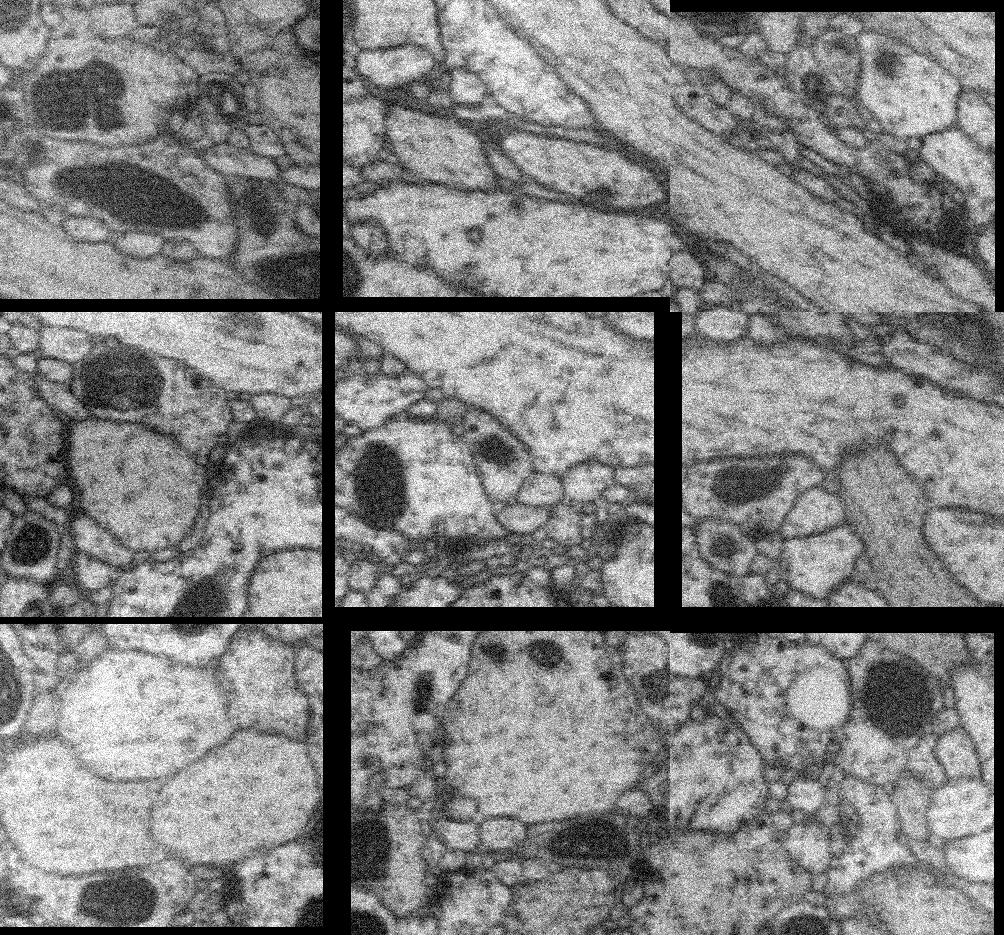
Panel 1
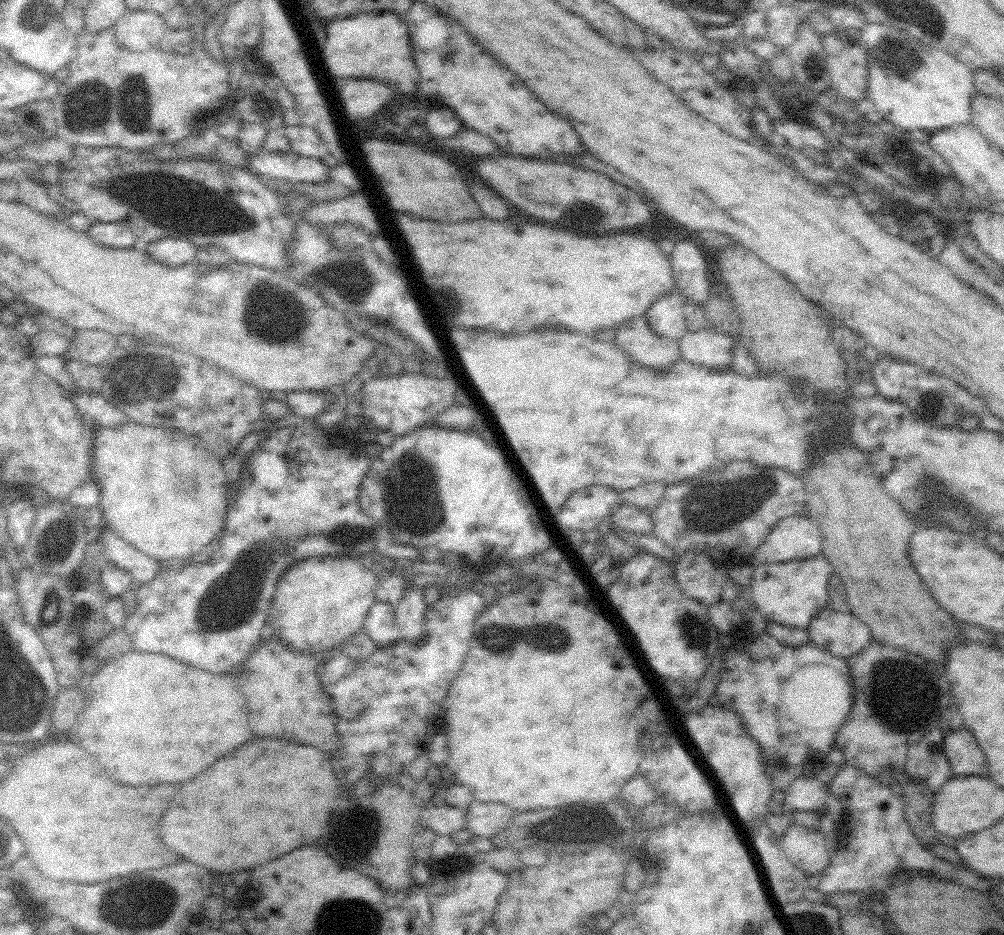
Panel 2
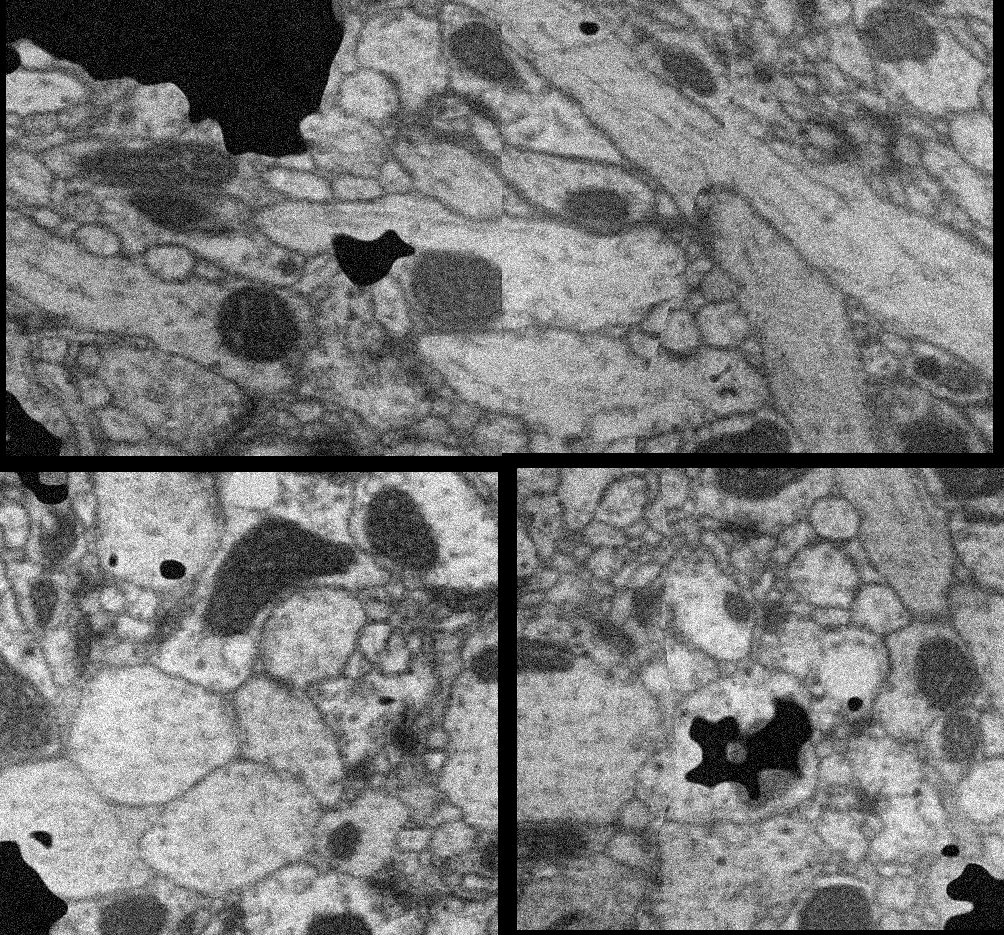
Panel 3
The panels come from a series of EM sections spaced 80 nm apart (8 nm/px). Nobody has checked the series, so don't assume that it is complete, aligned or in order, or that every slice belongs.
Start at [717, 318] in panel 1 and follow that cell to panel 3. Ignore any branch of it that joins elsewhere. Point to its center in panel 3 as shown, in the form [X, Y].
[724, 324]

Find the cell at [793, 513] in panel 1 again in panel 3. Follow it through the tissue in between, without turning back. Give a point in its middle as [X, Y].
[835, 519]

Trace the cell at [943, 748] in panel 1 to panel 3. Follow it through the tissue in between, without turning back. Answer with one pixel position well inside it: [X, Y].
[999, 739]

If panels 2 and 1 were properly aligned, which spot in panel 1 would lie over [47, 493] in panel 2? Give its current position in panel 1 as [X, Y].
[28, 489]

